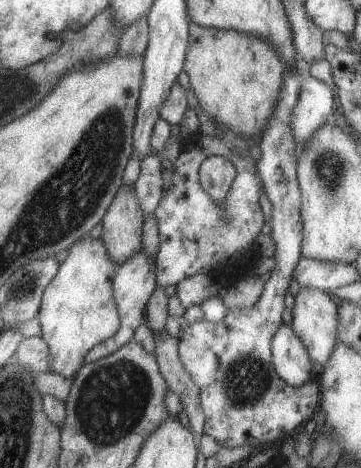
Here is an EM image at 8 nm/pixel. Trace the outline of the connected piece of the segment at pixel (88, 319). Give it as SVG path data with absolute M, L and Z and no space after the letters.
M87 235L84 238L70 246L66 256L59 263L56 275L43 290L37 314L41 339L47 346L49 371L46 372L60 375L65 379L75 376L84 364L83 360L88 351L94 345L114 335L119 327L119 318L111 289L116 265L111 263L100 239L88 238Z

